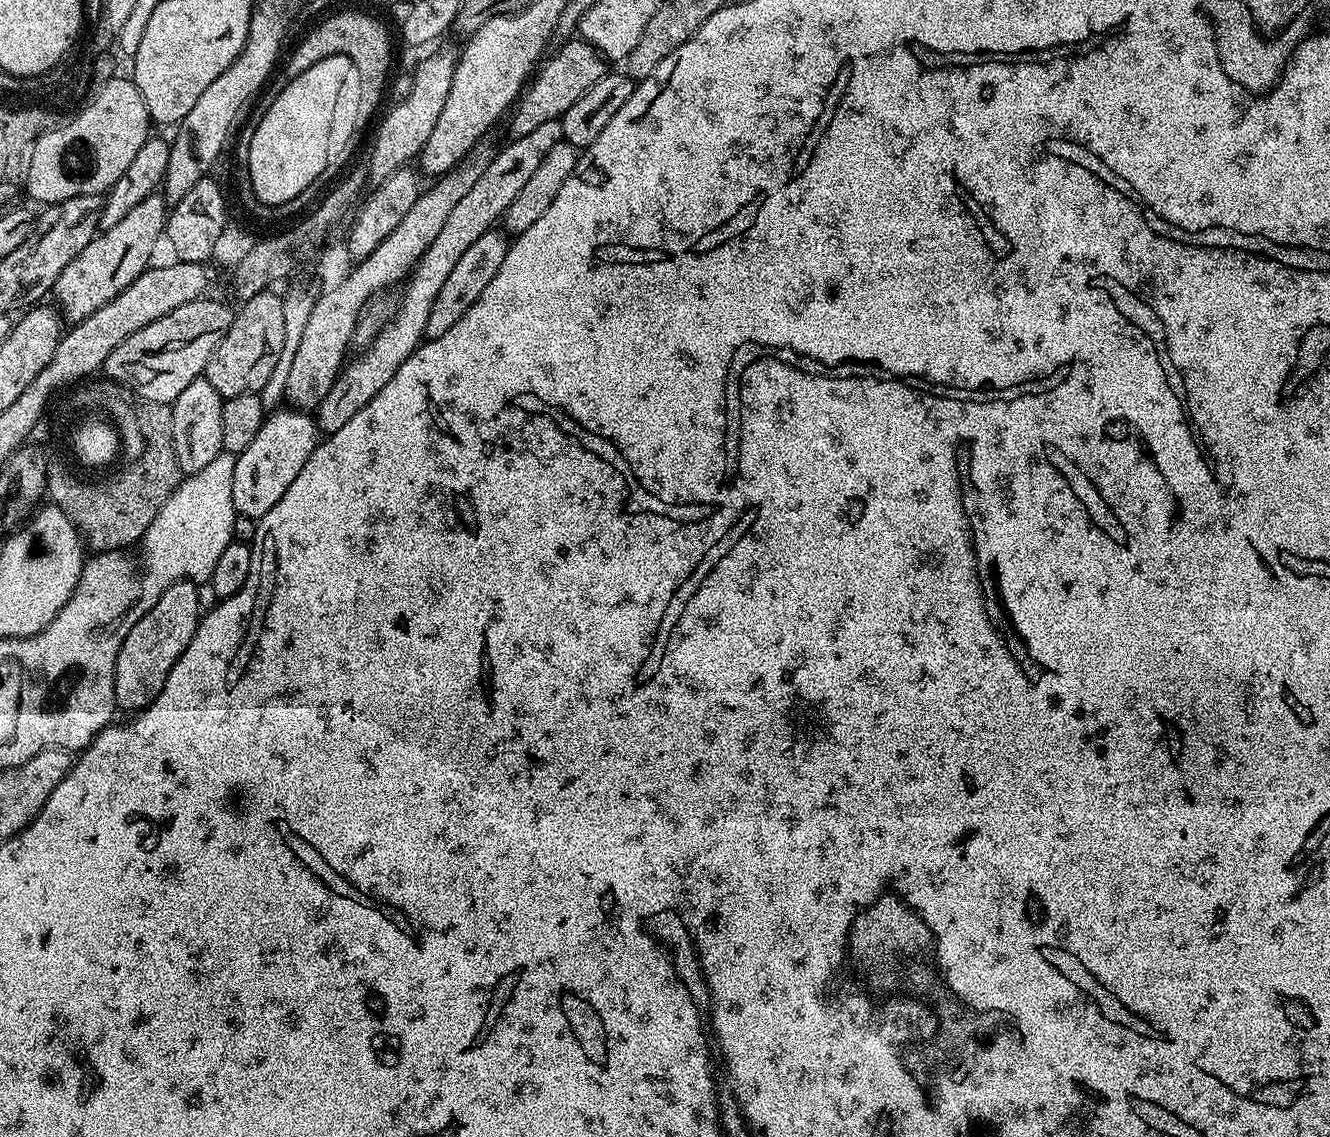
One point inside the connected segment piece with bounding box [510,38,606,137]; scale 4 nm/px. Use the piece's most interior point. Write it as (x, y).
(575, 67)

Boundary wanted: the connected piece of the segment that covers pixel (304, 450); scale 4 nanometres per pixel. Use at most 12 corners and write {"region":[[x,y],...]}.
{"region":[[307,411],[269,413],[236,456],[231,500],[260,519],[320,441]]}

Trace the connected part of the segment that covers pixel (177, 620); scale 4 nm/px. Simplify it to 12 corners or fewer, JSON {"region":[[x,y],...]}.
{"region":[[191,580],[171,584],[126,634],[114,670],[121,709],[143,710],[194,638]]}

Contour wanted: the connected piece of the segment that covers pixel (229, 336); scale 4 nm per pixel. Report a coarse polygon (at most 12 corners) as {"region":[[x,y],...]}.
{"region":[[283,295],[240,304],[203,379],[259,394],[286,338]]}

